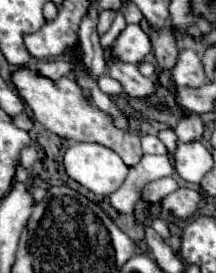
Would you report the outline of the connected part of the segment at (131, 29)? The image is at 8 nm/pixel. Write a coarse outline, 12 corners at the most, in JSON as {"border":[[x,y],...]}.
{"border":[[129,24],[111,46],[111,58],[139,64],[151,52],[149,36]]}

